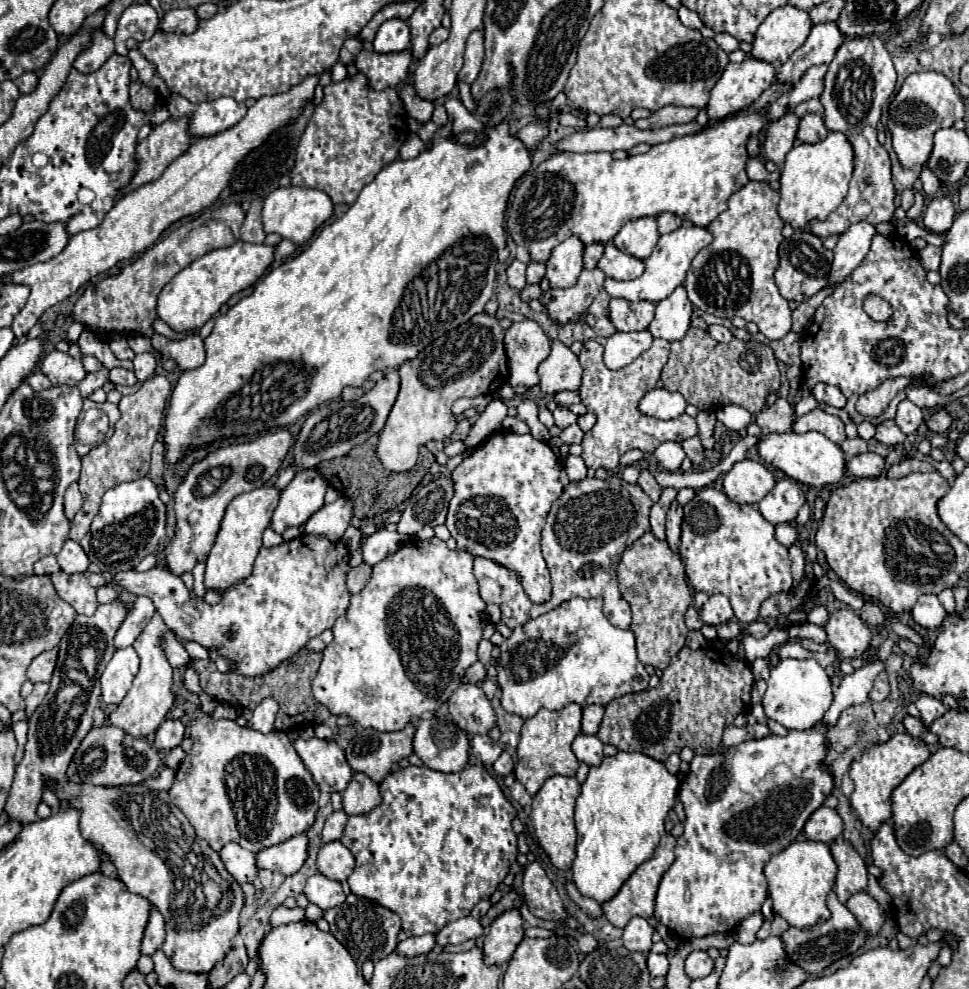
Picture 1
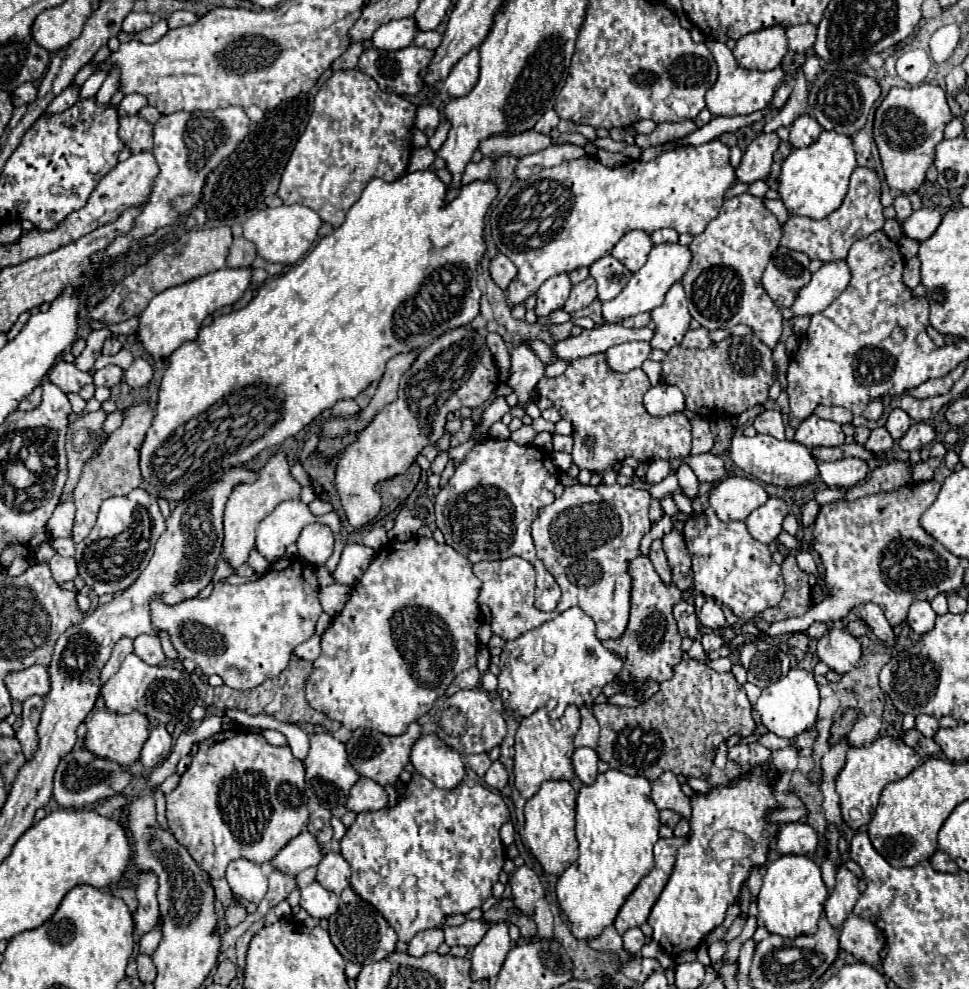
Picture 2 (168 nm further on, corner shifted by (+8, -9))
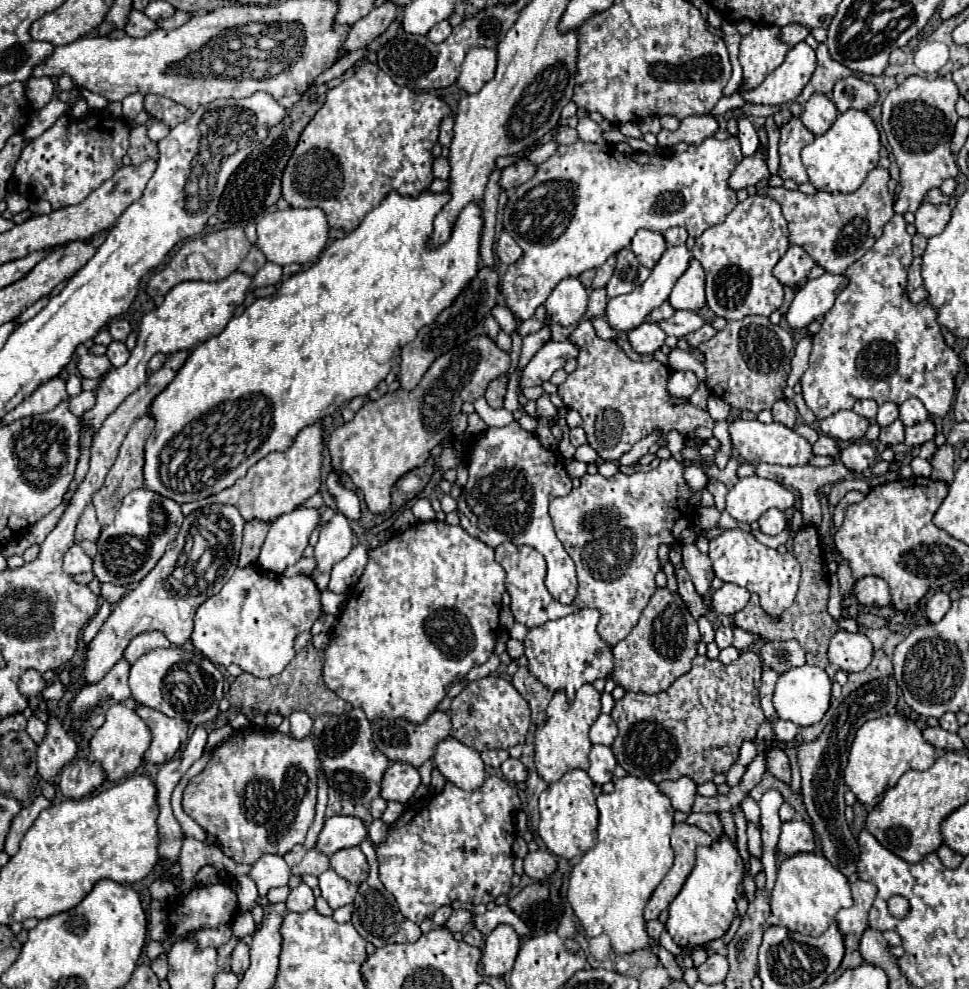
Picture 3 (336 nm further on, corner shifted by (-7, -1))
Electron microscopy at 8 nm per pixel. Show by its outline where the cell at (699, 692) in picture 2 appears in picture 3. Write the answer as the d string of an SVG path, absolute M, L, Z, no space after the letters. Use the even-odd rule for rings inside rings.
M741 652L733 664L723 664L707 656L695 656L693 666L687 674L679 676L669 690L659 694L635 694L627 692L615 702L611 718L615 720L619 734L615 738L615 758L627 774L643 776L655 784L663 780L677 780L681 776L693 778L697 784L713 780L715 774L727 772L737 760L739 746L743 740L753 740L765 714L759 706L761 686L761 660L755 652Z

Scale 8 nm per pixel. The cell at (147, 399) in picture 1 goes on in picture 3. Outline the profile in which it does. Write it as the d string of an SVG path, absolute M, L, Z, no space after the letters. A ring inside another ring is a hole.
M149 414L141 416L139 420L135 420L135 424L131 426L129 434L127 434L125 440L123 440L123 446L121 446L121 450L119 450L119 456L117 456L113 468L109 470L109 474L107 474L107 478L105 478L105 484L101 486L101 490L97 490L97 492L93 494L93 506L95 506L95 510L97 510L97 520L99 520L101 526L111 524L111 520L113 520L113 516L115 516L115 512L117 512L117 508L119 508L119 504L121 504L121 500L123 500L125 494L129 494L131 490L141 488L141 486L145 484L145 478L143 478L145 440L149 438L149 434L151 434L153 428L155 428L155 418L149 416Z

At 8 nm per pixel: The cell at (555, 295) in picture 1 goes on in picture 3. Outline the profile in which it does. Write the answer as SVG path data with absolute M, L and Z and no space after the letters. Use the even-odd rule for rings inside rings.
M611 256L601 268L597 268L597 276L593 278L591 288L593 288L593 290L597 290L597 288L605 288L605 284L607 284L609 278L613 276L613 270L615 270L615 256Z

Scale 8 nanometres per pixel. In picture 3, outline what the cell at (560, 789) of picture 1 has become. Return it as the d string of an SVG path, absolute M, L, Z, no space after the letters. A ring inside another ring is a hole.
M571 770L567 772L559 782L553 782L547 786L547 790L539 796L539 836L549 848L551 854L571 860L575 856L583 856L595 846L597 840L597 804L595 804L595 792L593 792L593 780L583 770Z

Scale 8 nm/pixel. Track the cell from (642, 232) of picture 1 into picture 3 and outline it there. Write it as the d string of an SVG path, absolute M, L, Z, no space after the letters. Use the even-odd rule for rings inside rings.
M637 230L631 242L631 252L639 258L639 262L647 268L653 268L661 254L667 250L667 242L663 234L651 232L651 230Z

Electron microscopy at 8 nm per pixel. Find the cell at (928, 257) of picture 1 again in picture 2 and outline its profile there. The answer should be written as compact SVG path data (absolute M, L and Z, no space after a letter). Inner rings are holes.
M912 258L912 260L906 262L902 280L910 290L914 290L920 284L920 262L918 262L918 258Z

